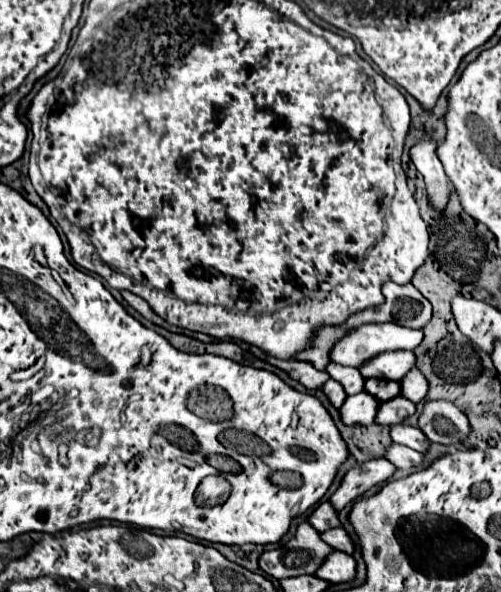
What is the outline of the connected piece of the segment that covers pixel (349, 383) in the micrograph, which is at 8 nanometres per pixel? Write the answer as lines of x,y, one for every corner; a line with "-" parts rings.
328,365
328,375
334,379
334,381
338,381
338,383
342,383
342,387
344,387
344,391
348,393
348,395
356,395
356,393
362,393
364,389
362,389
362,385
364,385
364,377
362,377
362,373
354,367
354,369
346,369
344,365

